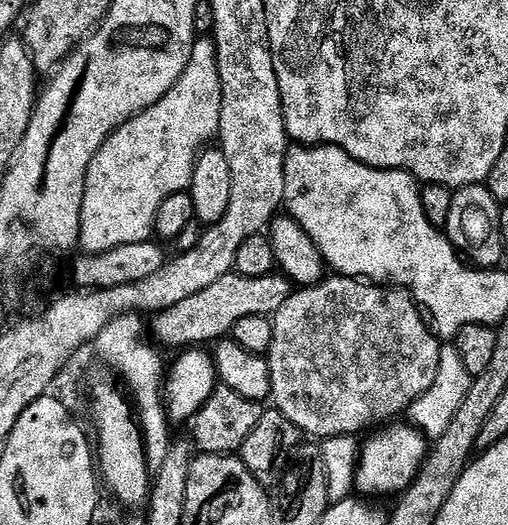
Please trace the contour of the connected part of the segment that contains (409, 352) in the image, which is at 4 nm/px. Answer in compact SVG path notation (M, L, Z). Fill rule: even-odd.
M336 274L331 278L325 278L311 288L300 288L293 291L288 301L271 317L274 326L274 342L270 342L270 350L266 357L272 383L271 399L276 400L275 411L290 418L290 422L294 422L296 429L305 437L356 436L361 434L360 432L367 433L377 426L387 425L389 422L395 421L392 419L399 412L407 413L411 409L412 403L422 394L426 394L426 390L430 390L430 386L434 386L434 378L438 378L441 341L434 335L431 327L426 323L421 309L407 291L397 290L392 286L377 286L375 283L365 282L351 276Z

